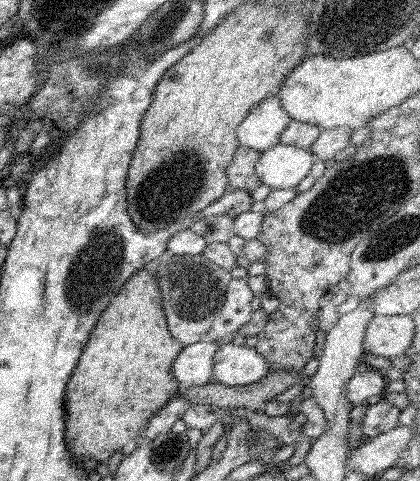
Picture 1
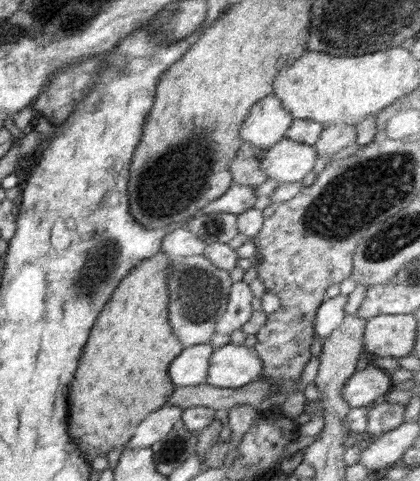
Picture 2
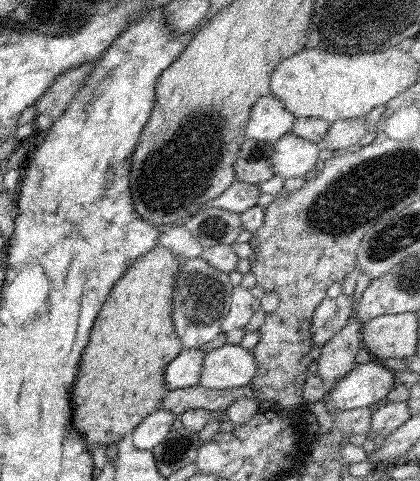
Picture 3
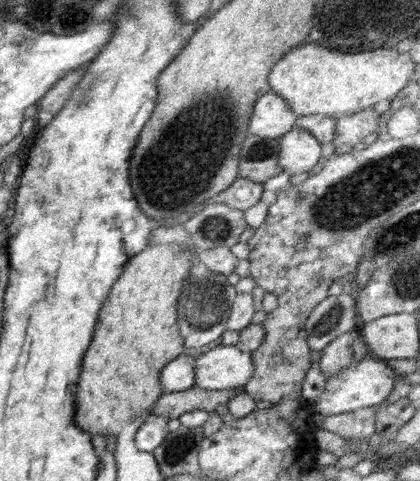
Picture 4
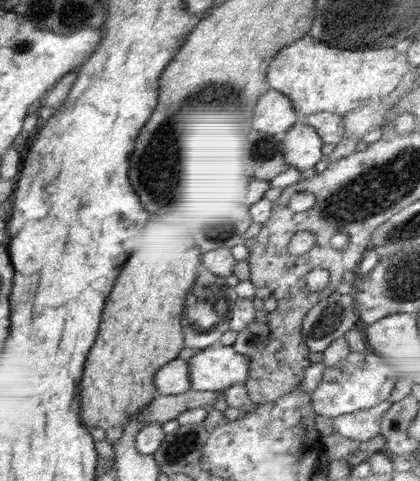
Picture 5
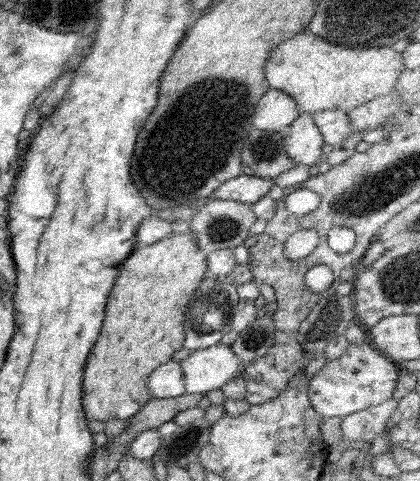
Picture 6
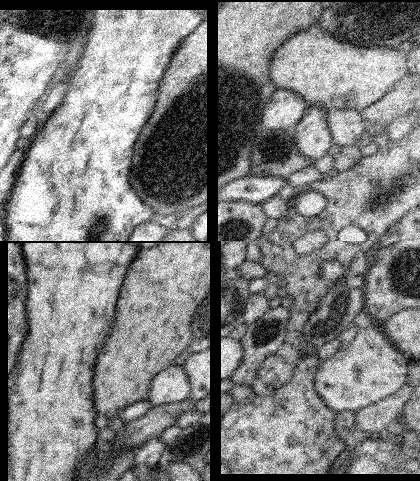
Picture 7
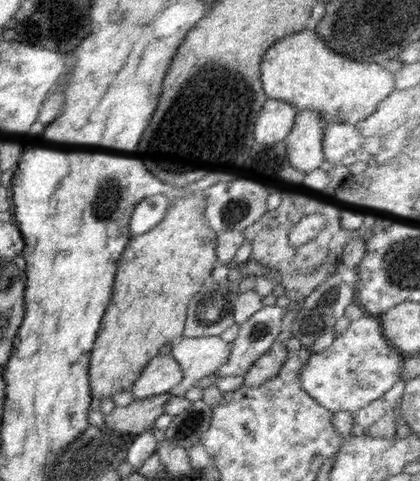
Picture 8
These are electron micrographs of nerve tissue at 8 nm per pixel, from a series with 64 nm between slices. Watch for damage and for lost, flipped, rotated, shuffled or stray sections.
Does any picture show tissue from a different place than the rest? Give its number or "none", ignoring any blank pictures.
none

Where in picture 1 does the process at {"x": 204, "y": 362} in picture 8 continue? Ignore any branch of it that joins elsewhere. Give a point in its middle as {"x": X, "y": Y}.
{"x": 235, "y": 365}

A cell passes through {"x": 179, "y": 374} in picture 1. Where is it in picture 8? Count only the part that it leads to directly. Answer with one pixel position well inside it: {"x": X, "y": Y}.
{"x": 164, "y": 374}

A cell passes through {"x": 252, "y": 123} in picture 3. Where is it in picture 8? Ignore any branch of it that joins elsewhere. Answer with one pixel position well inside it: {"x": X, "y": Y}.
{"x": 276, "y": 120}

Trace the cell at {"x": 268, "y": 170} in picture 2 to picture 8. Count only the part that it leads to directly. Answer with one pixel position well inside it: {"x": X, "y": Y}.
{"x": 305, "y": 144}

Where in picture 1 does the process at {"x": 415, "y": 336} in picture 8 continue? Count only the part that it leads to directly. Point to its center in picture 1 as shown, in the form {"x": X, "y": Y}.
{"x": 388, "y": 337}

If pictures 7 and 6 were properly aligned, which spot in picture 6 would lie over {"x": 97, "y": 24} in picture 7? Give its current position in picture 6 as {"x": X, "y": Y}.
{"x": 100, "y": 15}

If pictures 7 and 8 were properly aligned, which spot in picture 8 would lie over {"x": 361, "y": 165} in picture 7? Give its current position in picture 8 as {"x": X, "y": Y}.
{"x": 351, "y": 182}

